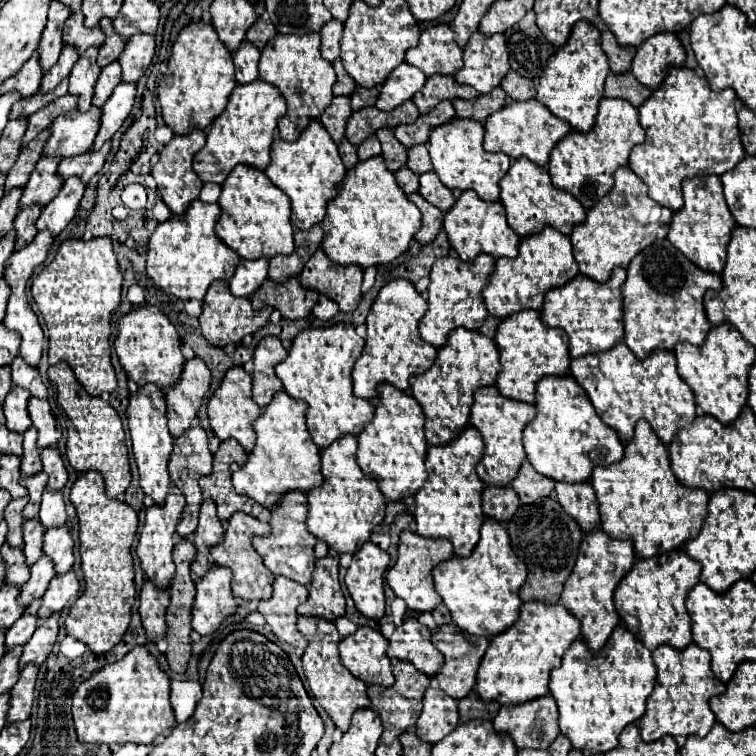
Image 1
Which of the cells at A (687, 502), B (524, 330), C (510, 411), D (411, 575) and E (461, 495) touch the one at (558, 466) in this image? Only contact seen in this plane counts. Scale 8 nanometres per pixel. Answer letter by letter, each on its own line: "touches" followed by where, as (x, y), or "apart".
A: touches (608, 463)
B: touches (545, 376)
C: touches (523, 430)
D: apart
E: apart

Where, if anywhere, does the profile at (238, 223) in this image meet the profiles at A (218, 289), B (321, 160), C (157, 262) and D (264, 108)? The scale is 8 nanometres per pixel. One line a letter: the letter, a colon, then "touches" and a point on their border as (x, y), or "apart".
A: apart
B: touches (285, 195)
C: touches (220, 237)
D: touches (242, 163)

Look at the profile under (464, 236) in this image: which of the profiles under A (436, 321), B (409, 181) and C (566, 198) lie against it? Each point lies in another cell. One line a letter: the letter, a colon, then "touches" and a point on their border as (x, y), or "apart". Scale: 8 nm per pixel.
A: touches (477, 255)
B: apart
C: touches (507, 220)

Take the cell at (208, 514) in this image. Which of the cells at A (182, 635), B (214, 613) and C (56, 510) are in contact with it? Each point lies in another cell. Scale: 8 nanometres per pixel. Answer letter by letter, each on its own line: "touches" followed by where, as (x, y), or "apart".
A: touches (193, 558)
B: touches (204, 573)
C: apart

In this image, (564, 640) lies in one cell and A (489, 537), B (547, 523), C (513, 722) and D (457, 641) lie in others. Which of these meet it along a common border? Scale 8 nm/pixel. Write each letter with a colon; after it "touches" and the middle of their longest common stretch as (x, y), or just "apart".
A: touches (511, 624)
B: touches (541, 600)
C: touches (524, 701)
D: touches (479, 664)

